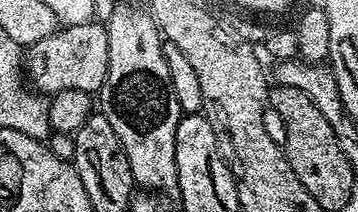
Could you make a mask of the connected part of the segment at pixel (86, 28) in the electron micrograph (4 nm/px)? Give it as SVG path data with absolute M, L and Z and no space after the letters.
M92 19L87 23L59 27L47 39L28 46L23 53L23 72L28 84L42 95L52 95L70 89L92 94L100 91L108 73L108 31Z

